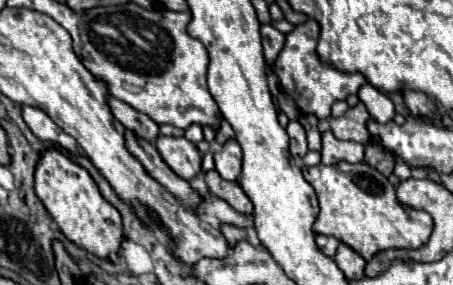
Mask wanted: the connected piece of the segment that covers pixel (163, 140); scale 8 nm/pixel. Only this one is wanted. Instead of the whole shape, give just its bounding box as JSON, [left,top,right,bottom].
[155,136,201,180]

